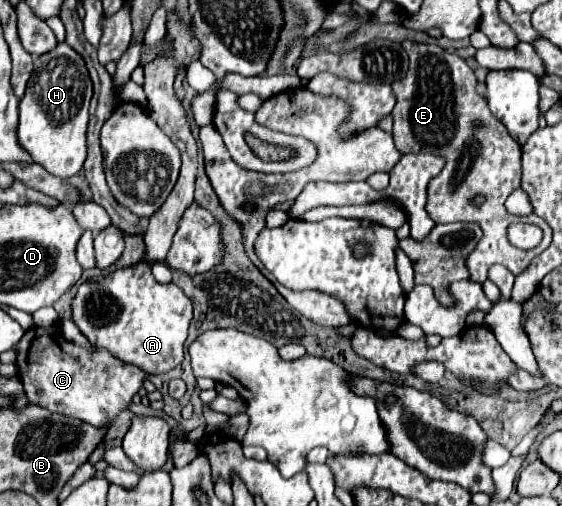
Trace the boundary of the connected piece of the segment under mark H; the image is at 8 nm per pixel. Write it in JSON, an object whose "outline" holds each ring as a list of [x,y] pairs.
{"outline":[[[61,43],[47,55],[35,59],[35,71],[29,79],[25,97],[19,103],[19,143],[29,151],[35,163],[43,165],[55,177],[69,179],[83,169],[87,157],[91,95],[93,87],[87,67],[67,43]]]}

